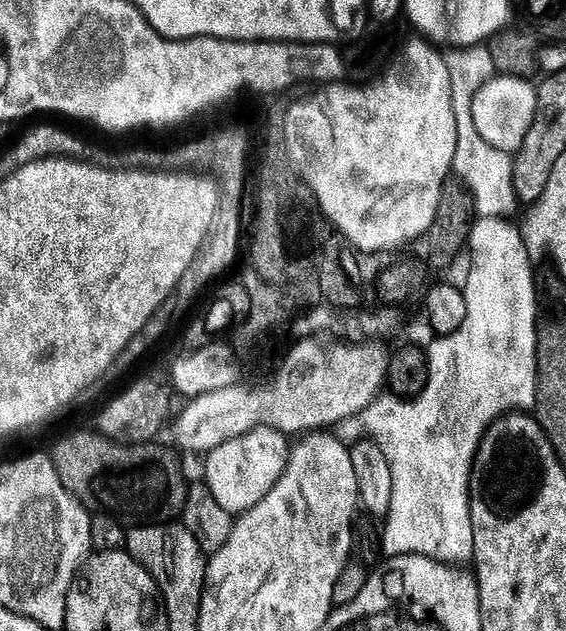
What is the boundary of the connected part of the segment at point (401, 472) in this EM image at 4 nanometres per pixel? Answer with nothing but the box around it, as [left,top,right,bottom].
[361,217,541,564]

